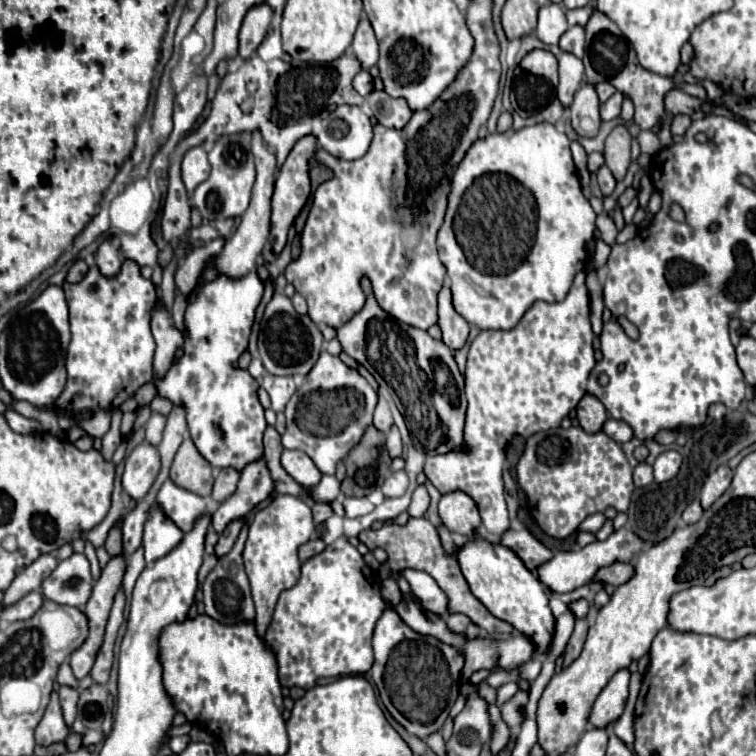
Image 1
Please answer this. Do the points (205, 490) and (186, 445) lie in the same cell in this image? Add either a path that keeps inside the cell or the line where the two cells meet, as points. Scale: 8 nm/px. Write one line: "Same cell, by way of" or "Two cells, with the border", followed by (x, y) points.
Same cell, by way of (195, 468)

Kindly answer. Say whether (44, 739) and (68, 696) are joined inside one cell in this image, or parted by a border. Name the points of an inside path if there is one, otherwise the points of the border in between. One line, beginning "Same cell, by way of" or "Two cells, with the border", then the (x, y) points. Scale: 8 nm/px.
Two cells, with the border (56, 689), (58, 691), (58, 697), (62, 708), (63, 718), (65, 719), (65, 724), (67, 724), (67, 728), (69, 729), (70, 733)

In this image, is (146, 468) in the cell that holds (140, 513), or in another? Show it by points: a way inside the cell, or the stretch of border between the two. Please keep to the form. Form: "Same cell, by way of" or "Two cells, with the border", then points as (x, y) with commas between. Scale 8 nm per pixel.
Two cells, with the border (137, 501), (142, 500), (147, 495), (154, 481), (158, 478), (160, 469), (163, 468)

